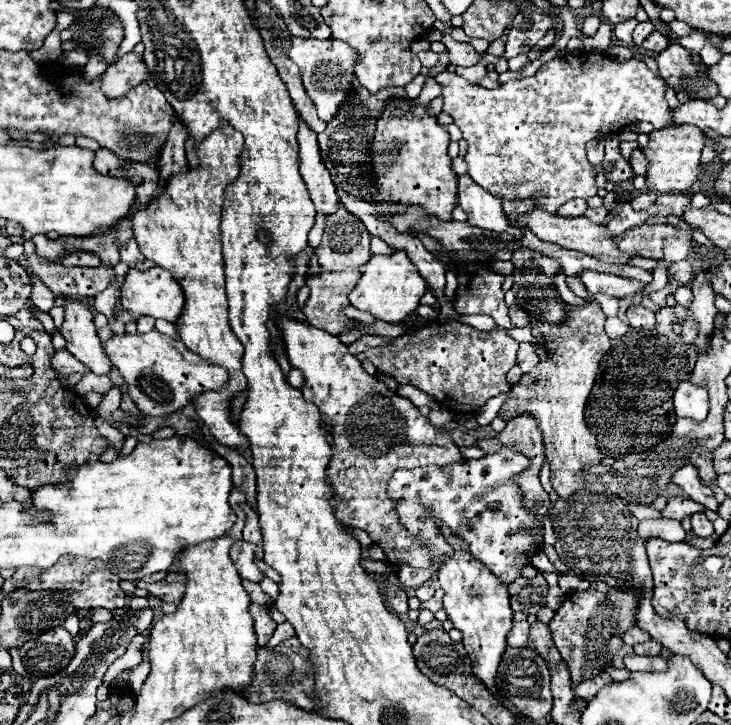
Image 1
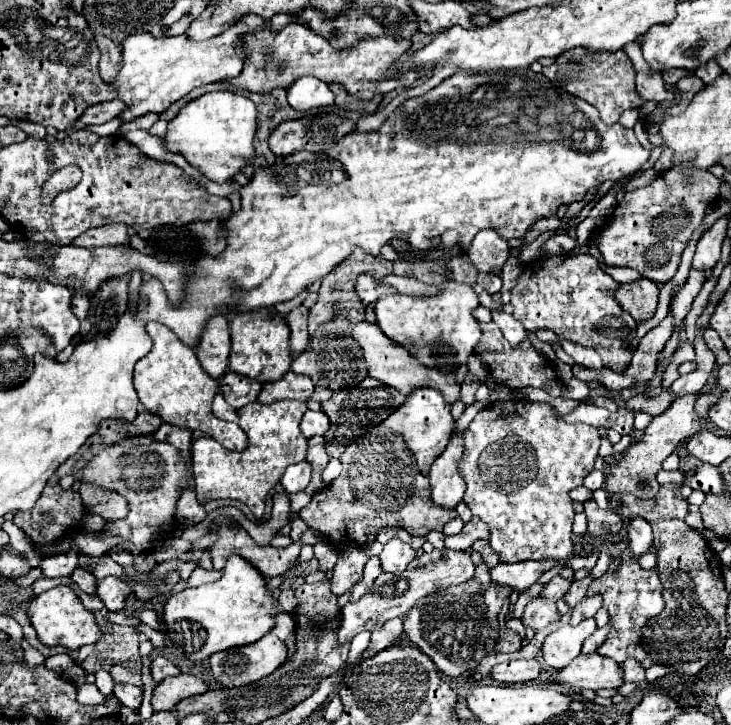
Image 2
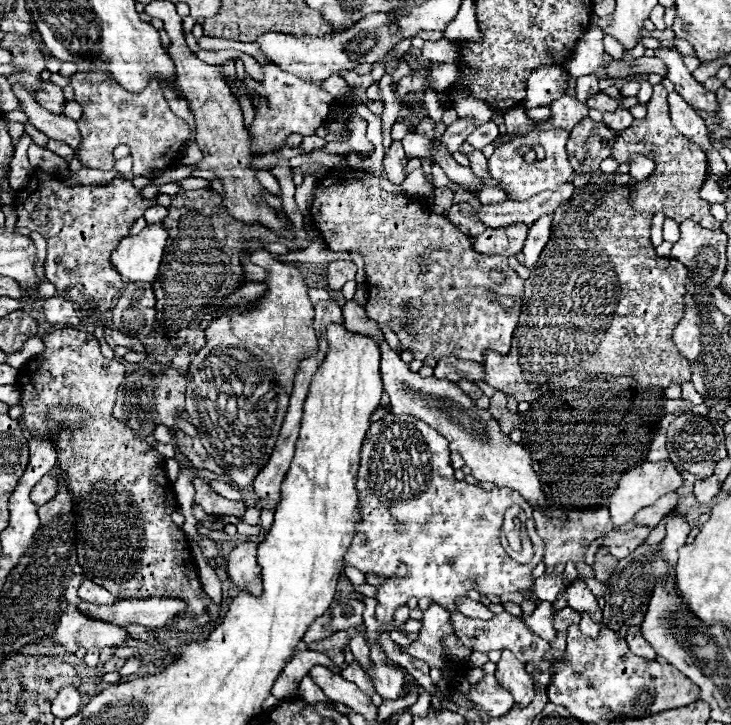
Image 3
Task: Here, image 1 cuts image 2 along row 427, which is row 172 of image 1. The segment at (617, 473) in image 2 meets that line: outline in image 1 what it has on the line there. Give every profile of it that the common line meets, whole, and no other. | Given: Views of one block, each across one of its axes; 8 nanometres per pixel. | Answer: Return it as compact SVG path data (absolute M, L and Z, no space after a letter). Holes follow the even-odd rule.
M674 126L674 128L660 128L650 132L650 142L642 150L648 160L648 174L646 184L650 190L660 194L680 194L692 188L696 182L696 164L700 164L700 152L706 146L708 138L696 126Z

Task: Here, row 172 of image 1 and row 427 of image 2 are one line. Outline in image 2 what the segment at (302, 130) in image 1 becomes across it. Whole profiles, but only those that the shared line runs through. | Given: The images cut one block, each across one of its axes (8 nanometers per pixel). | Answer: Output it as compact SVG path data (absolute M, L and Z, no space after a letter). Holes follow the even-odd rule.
M308 410L304 414L304 418L302 418L300 428L302 428L302 434L306 438L312 438L312 436L318 436L318 434L326 434L326 430L330 428L330 420L328 420L328 416L322 410L320 412Z

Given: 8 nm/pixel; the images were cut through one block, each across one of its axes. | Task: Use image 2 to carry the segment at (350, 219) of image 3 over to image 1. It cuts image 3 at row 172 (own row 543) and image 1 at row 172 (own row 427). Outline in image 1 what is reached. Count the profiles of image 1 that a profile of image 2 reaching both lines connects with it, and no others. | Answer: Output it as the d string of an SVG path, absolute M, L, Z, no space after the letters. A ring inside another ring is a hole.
M390 98L376 122L374 136L374 170L382 194L376 202L418 204L426 206L430 214L452 220L456 206L456 174L448 156L448 130L438 124L436 116L428 114L428 106L416 106L412 98Z

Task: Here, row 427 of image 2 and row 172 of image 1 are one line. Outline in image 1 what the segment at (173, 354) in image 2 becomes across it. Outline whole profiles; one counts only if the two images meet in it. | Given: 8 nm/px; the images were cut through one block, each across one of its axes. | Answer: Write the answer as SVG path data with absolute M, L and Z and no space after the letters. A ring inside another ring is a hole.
M226 120L220 128L208 134L196 148L200 166L188 168L182 174L174 174L162 186L162 192L154 196L146 208L132 216L132 228L142 254L156 262L156 266L168 270L172 278L182 286L186 296L184 312L178 320L180 340L200 354L202 358L224 366L230 372L230 386L218 394L206 392L194 400L194 408L212 436L224 446L236 446L248 450L248 440L230 420L230 400L246 390L246 376L242 374L244 346L228 324L228 302L224 290L224 256L220 240L220 216L224 202L224 186L228 186L240 174L238 154L242 152L244 136L234 130Z

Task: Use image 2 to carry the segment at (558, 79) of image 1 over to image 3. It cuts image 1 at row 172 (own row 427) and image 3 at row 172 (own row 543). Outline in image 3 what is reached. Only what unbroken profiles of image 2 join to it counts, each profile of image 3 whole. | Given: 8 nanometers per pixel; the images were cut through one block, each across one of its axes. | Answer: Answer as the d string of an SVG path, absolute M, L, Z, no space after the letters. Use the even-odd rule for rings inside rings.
M564 128L532 130L530 134L512 138L508 144L502 144L500 148L496 148L494 154L488 158L488 172L506 190L510 200L522 202L522 200L534 198L536 194L540 194L544 190L558 190L564 182L570 180L570 176L574 172L568 162L566 142L568 142L568 130L564 130ZM536 144L540 144L546 150L546 158L542 162L534 162L534 164L524 162L522 148L532 148Z

